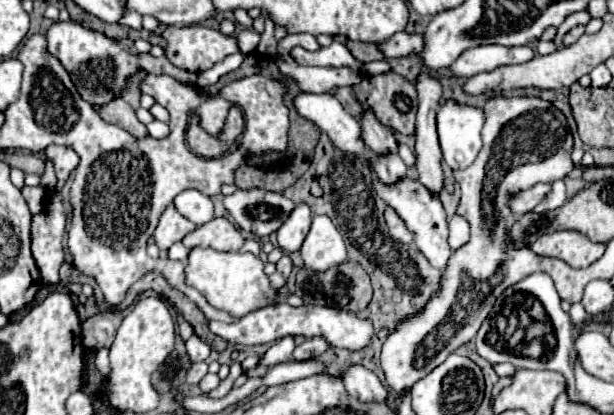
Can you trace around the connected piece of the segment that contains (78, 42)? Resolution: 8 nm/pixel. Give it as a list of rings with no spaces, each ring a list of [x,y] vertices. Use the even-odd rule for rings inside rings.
[[[73,20],[55,22],[47,32],[47,42],[49,42],[49,52],[61,60],[61,64],[69,72],[81,98],[93,106],[109,104],[109,100],[113,100],[113,96],[121,96],[123,90],[127,88],[129,76],[139,70],[143,70],[147,74],[167,74],[183,84],[197,86],[197,74],[191,74],[191,72],[185,72],[185,70],[173,66],[167,60],[167,56],[155,58],[151,54],[129,54],[127,50],[123,50],[119,46],[117,40],[107,38],[101,32],[93,32]]]

